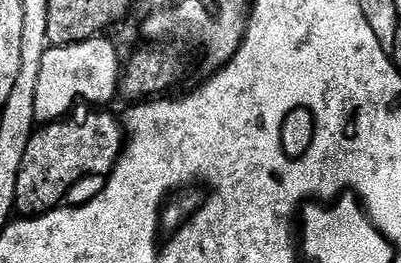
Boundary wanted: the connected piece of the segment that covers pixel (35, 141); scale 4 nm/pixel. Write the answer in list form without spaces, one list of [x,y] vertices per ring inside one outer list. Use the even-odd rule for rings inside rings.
[[[80,105],[71,112],[70,117],[57,119],[54,123],[43,124],[32,132],[30,145],[26,145],[26,157],[22,157],[22,169],[18,169],[18,193],[16,194],[16,211],[24,217],[44,215],[47,211],[55,211],[65,202],[68,190],[79,179],[87,175],[107,177],[112,174],[120,162],[120,152],[124,149],[126,136],[119,118],[116,119],[108,109],[93,109],[88,105]]]

